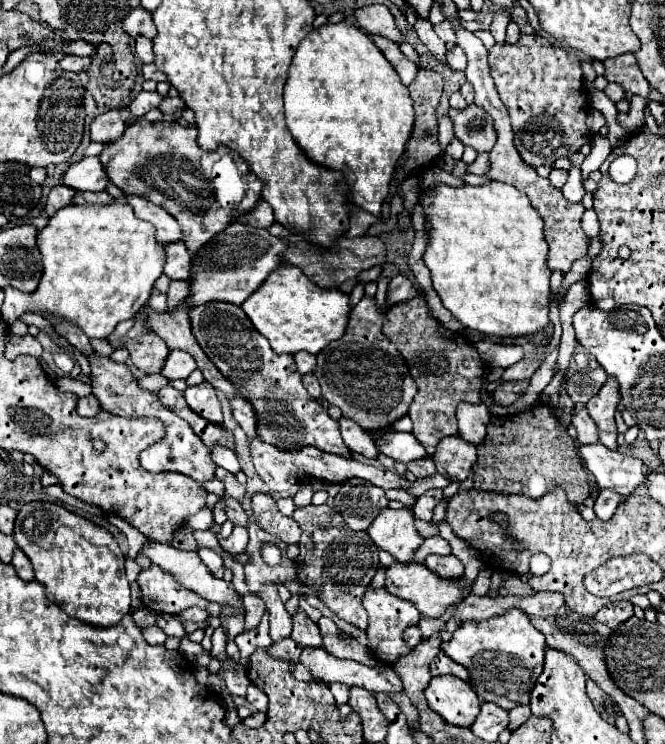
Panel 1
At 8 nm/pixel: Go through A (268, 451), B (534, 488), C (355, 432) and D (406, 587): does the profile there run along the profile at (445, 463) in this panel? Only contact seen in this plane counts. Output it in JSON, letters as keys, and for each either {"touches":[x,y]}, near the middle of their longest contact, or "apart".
{"A":{"touches":[444,476]},"B":{"touches":[476,458]},"C":"apart","D":"apart"}

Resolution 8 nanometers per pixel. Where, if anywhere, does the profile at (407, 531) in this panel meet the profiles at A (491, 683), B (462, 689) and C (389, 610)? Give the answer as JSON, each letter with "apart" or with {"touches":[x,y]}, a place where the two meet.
{"A":"apart","B":"apart","C":"apart"}

